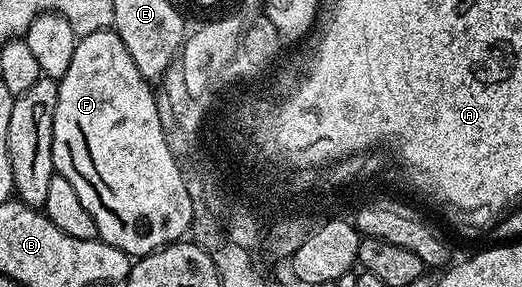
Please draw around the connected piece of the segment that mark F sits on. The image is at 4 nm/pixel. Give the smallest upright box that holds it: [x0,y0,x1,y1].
[53,30,193,258]

